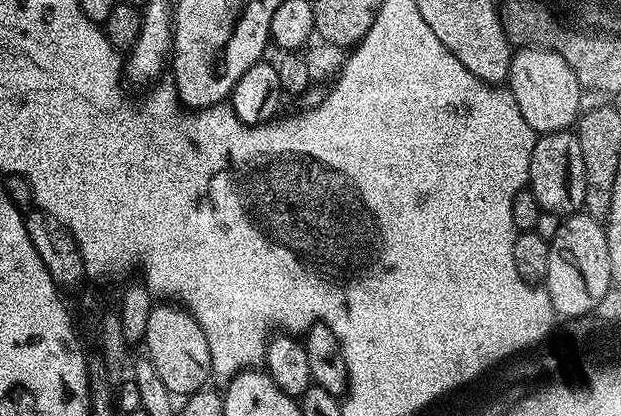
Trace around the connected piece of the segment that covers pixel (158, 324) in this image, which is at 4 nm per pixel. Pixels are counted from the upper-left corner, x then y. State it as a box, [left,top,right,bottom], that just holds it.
[143,302,213,397]

